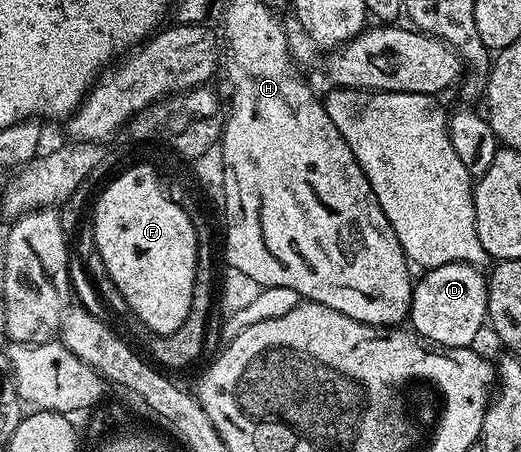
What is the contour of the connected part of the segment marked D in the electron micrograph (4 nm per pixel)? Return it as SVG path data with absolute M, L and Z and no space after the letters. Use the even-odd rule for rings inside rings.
M444 263L440 267L436 267L435 269L425 270L421 274L422 278L417 278L416 284L414 286L414 294L410 296L410 311L408 314L408 325L413 332L417 333L419 337L422 338L423 341L435 346L441 347L447 351L452 349L464 349L470 346L473 346L475 343L474 340L478 337L478 332L481 331L482 325L487 324L488 314L486 312L486 304L488 303L488 295L486 294L488 288L488 277L485 272L479 266L469 265L468 263Z

